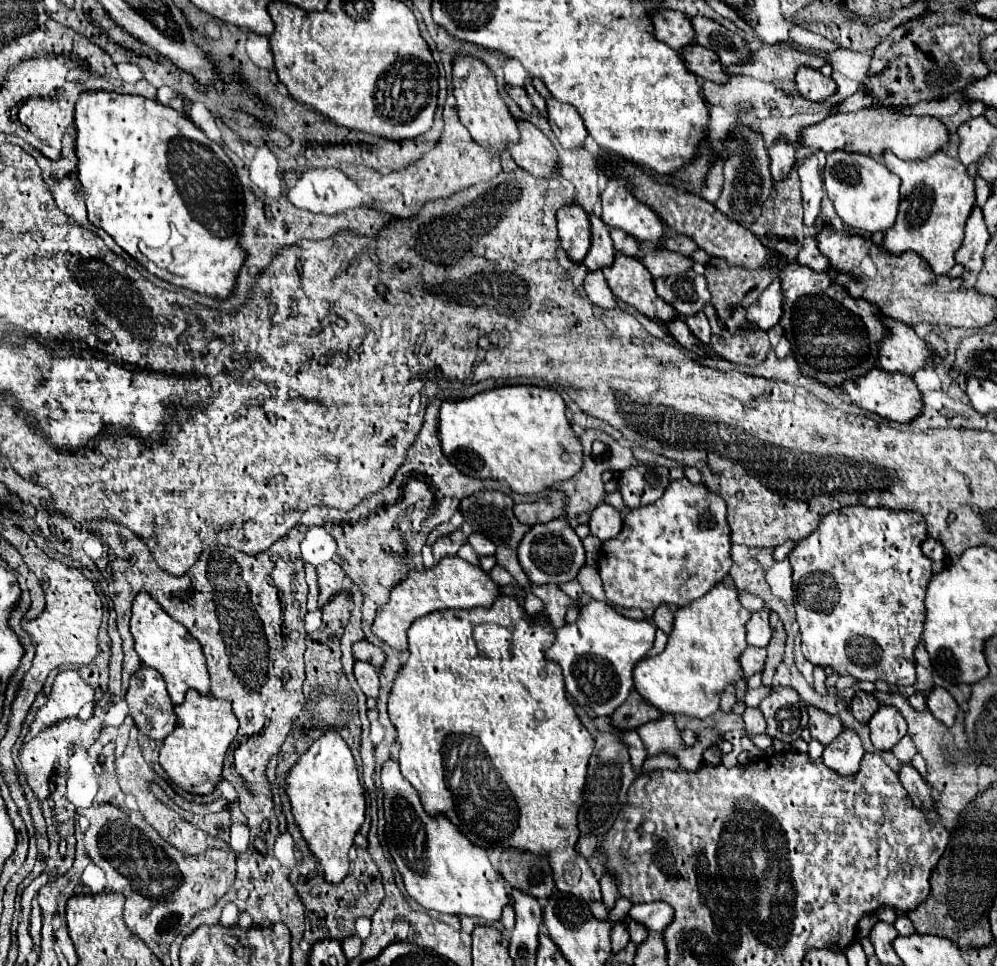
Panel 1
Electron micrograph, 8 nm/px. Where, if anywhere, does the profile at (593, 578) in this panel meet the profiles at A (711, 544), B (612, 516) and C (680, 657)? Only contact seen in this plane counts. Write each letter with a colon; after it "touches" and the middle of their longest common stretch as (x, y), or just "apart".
A: touches (601, 584)
B: apart
C: apart

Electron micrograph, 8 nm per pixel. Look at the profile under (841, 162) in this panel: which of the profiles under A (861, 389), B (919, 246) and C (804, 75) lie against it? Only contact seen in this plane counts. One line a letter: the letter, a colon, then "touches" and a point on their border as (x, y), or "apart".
A: apart
B: touches (899, 192)
C: apart

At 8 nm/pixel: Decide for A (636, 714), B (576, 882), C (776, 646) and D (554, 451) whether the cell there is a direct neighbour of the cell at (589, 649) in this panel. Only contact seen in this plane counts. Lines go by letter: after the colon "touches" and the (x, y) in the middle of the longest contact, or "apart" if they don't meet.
A: touches (622, 703)
B: touches (560, 669)
C: apart
D: apart

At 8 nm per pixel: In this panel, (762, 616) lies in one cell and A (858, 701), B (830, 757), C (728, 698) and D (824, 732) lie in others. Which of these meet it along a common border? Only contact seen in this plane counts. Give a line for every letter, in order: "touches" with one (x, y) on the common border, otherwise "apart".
A: apart
B: apart
C: apart
D: apart

